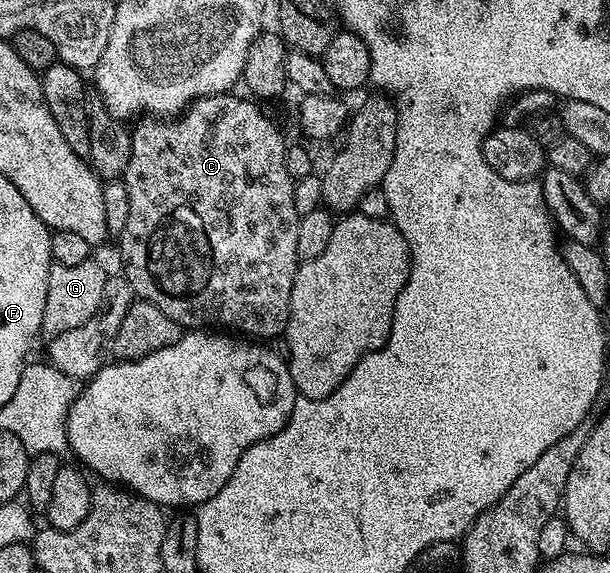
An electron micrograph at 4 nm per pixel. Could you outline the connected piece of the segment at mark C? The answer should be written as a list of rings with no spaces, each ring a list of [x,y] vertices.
[[[236,95],[203,96],[201,100],[189,104],[175,118],[144,118],[139,121],[141,124],[137,128],[131,129],[130,166],[126,166],[122,177],[126,194],[130,194],[130,214],[126,218],[126,230],[122,230],[118,237],[120,260],[124,263],[122,275],[139,299],[158,306],[158,310],[174,318],[181,329],[231,330],[248,338],[273,338],[281,335],[288,324],[290,290],[294,286],[294,274],[298,267],[296,251],[300,216],[294,210],[294,181],[286,170],[286,139],[272,125],[271,118],[259,108],[260,104],[255,99],[243,100]]]

